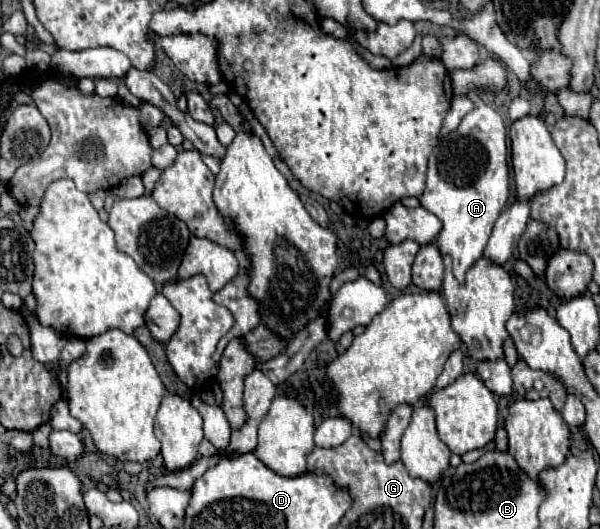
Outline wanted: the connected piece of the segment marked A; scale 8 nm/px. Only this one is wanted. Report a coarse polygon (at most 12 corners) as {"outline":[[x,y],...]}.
{"outline":[[475,108],[429,156],[421,206],[453,274],[483,256],[509,198],[499,112]]}

